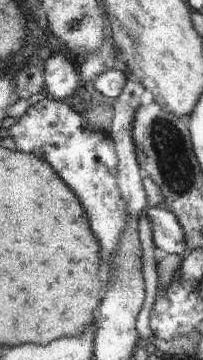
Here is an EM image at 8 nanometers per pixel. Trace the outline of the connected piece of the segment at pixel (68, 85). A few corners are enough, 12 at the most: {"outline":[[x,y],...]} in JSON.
{"outline":[[66,56],[44,66],[44,93],[55,101],[72,96],[80,78]]}

